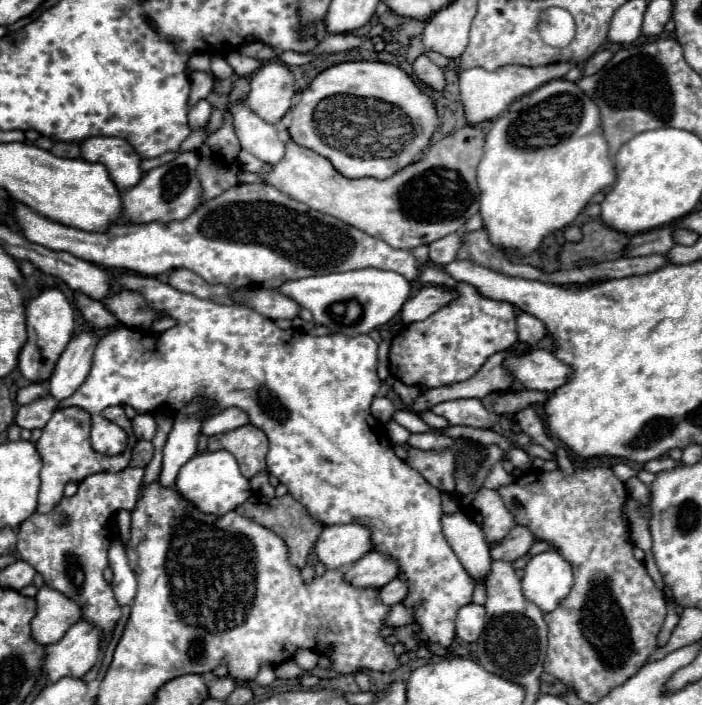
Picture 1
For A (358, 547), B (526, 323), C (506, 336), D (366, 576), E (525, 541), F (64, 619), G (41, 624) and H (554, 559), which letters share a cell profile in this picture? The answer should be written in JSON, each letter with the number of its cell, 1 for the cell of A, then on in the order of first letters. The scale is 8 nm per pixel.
{"A":1,"B":2,"C":3,"D":4,"E":5,"F":6,"G":6,"H":7}

